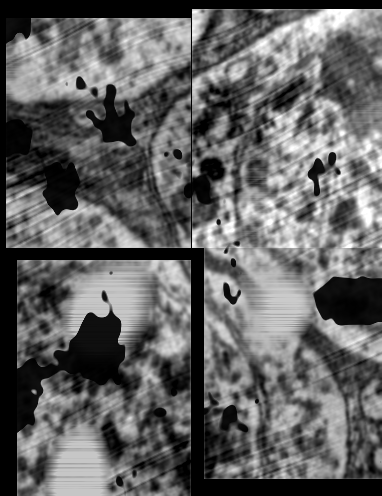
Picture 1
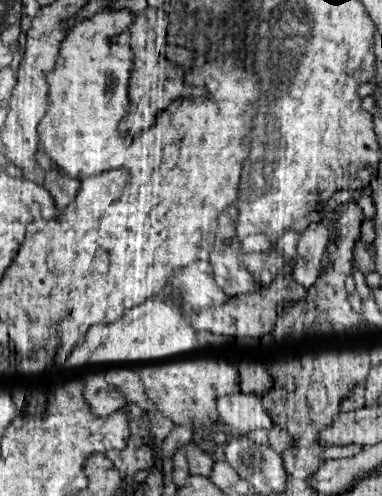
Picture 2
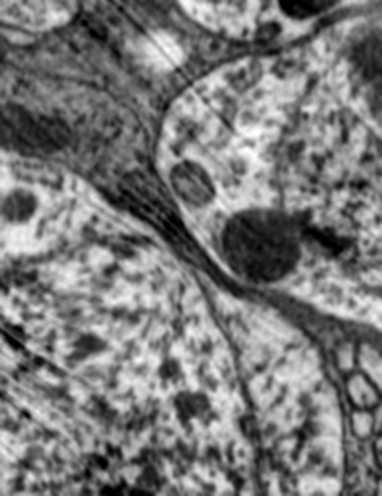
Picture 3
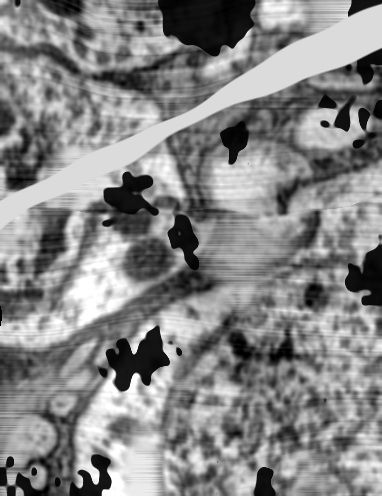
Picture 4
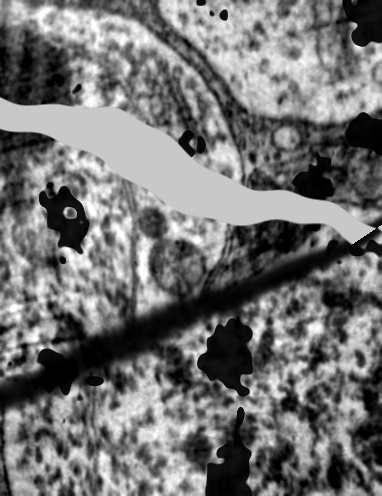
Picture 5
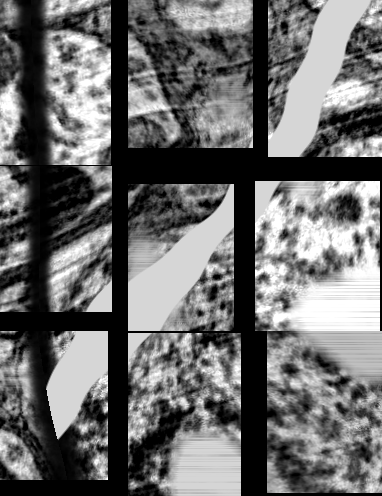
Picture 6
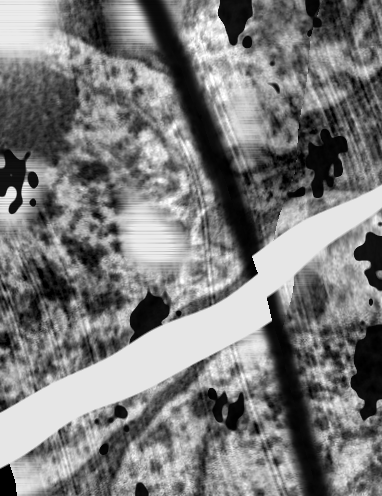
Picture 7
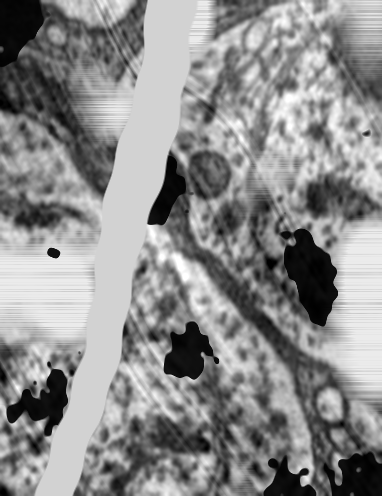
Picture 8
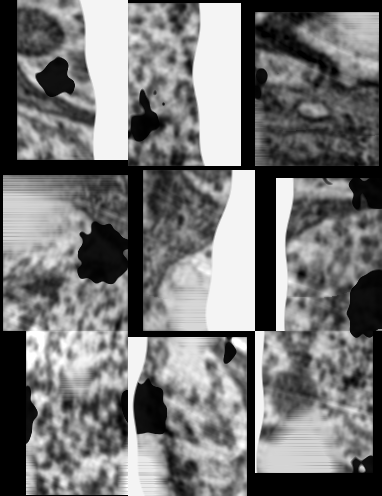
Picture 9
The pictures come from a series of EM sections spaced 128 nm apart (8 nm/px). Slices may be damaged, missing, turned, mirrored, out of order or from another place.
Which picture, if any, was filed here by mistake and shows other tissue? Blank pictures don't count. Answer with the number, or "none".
2

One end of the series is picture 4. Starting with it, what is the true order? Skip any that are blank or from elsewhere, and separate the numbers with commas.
4, 6, 3, 9, 8, 1, 5, 7

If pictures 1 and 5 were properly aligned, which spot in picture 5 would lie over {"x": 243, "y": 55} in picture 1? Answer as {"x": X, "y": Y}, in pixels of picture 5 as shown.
{"x": 152, "y": 39}

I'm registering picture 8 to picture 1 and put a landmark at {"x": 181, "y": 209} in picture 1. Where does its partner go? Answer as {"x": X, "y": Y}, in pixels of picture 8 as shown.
{"x": 195, "y": 175}

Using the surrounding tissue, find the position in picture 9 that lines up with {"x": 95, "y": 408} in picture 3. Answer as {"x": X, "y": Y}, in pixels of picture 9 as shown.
{"x": 90, "y": 435}

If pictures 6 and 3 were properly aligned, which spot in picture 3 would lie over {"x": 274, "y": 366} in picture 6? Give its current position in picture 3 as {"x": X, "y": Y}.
{"x": 89, "y": 366}

